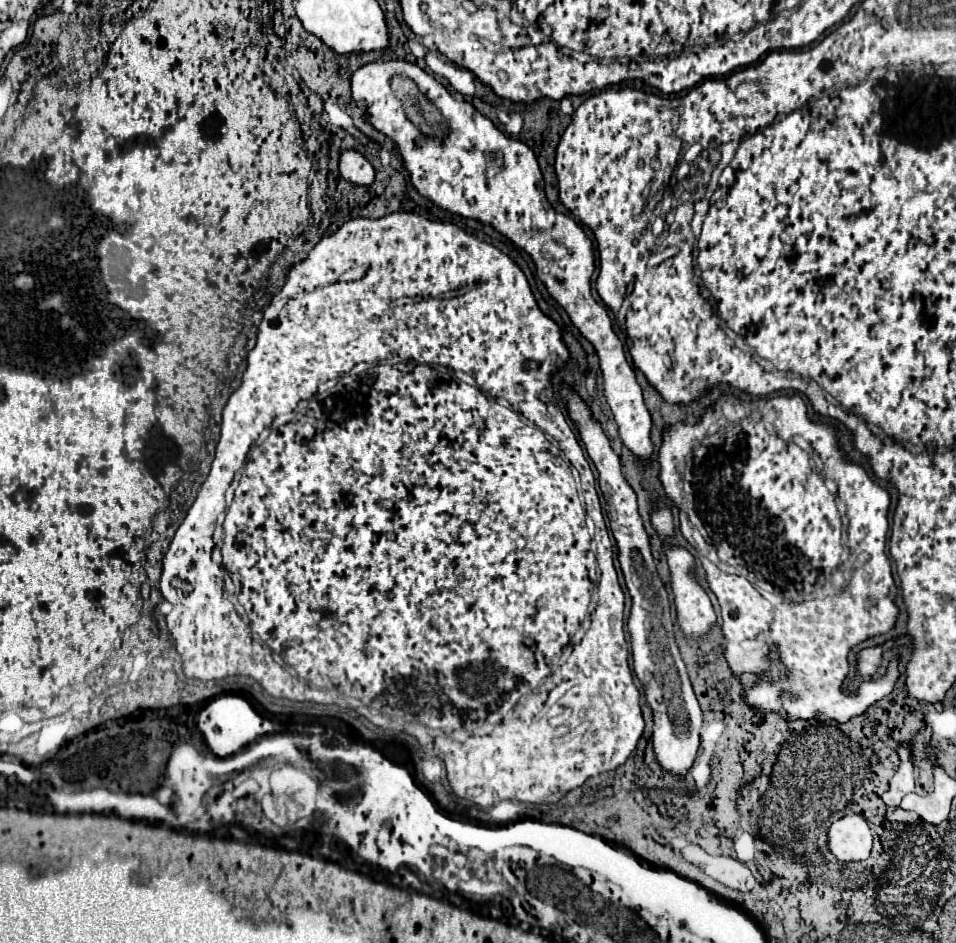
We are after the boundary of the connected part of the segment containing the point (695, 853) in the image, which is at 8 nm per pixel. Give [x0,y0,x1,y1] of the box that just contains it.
[681,845,755,891]

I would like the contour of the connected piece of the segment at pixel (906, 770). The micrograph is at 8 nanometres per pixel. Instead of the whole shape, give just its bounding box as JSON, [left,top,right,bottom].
[883,745,913,807]

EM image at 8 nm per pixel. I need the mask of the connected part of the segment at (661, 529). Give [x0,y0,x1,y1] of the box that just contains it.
[651,509,673,537]

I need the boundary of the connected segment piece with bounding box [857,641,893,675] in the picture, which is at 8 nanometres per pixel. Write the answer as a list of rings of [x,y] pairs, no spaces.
[[[889,641],[887,645],[883,645],[883,647],[871,647],[871,649],[863,649],[861,653],[859,653],[859,663],[857,663],[857,673],[859,675],[875,675],[877,673],[877,667],[879,667],[879,663],[881,663],[881,655],[883,655],[883,651],[887,649],[887,647],[891,647],[893,645],[893,641]]]

